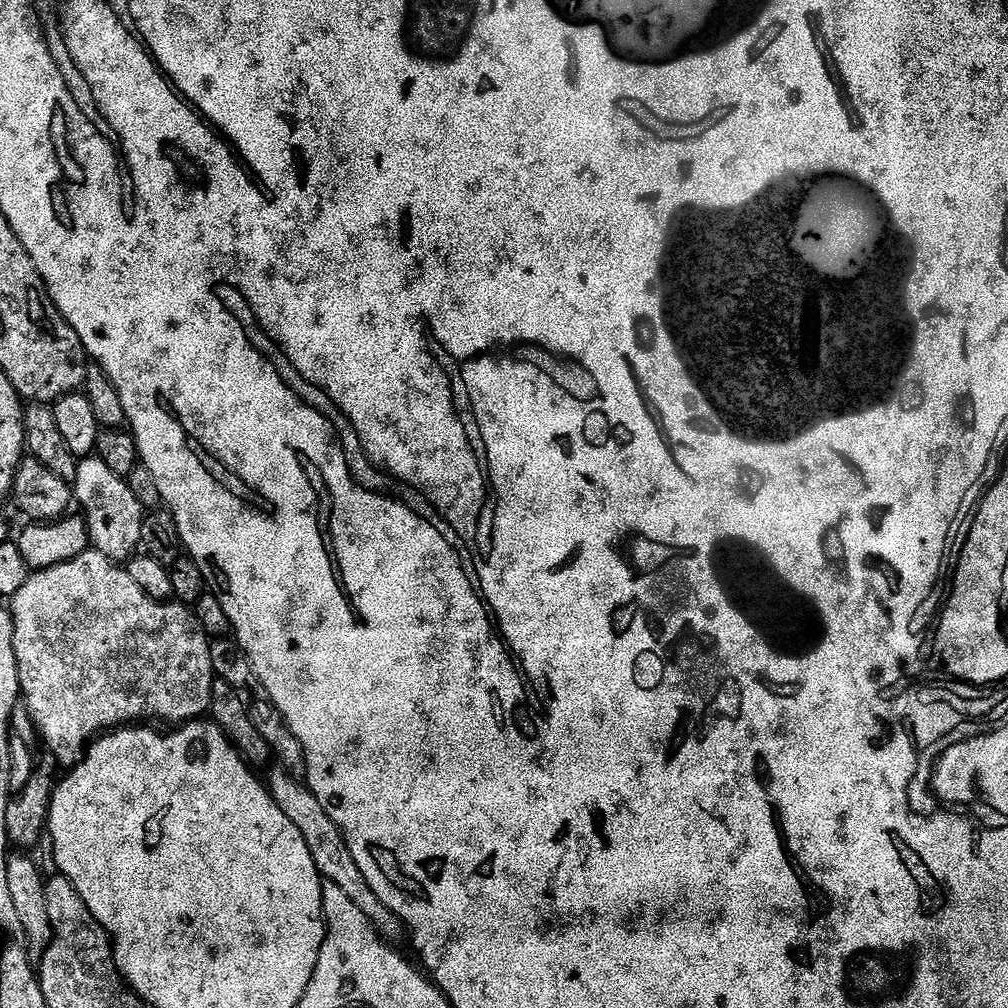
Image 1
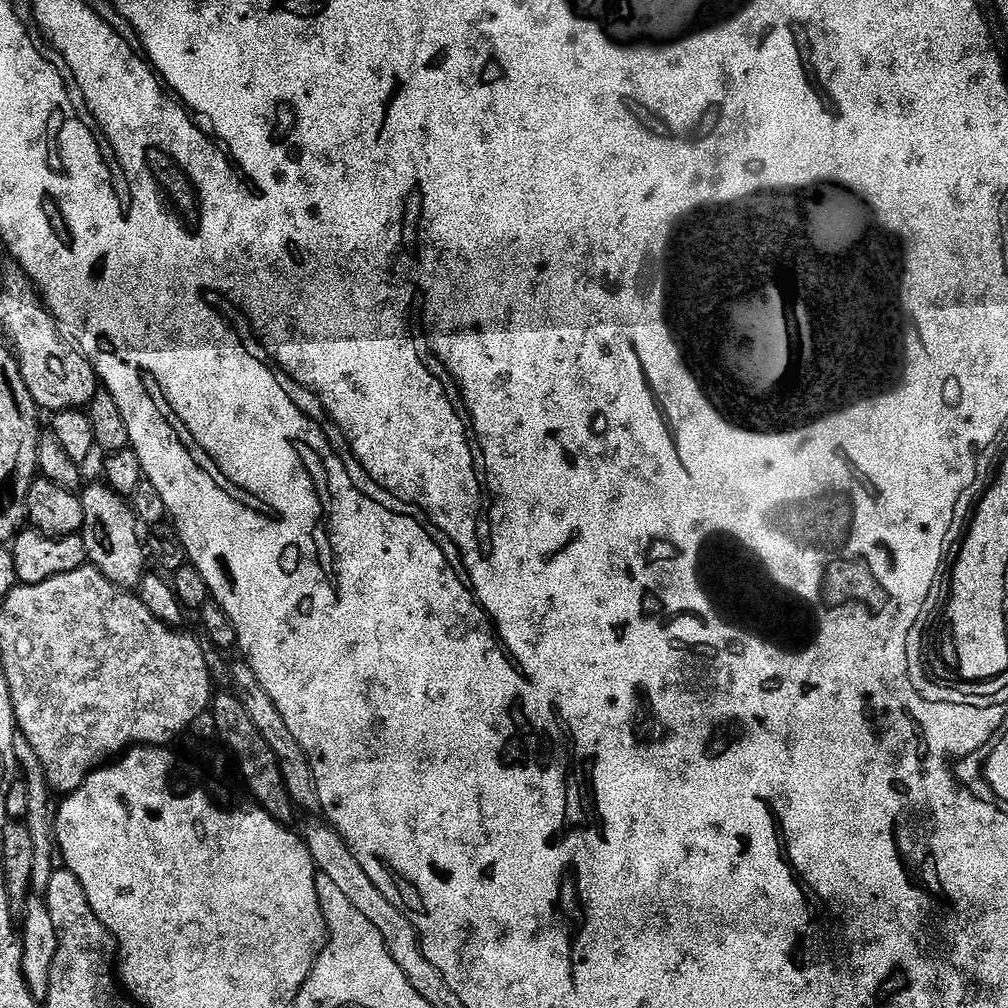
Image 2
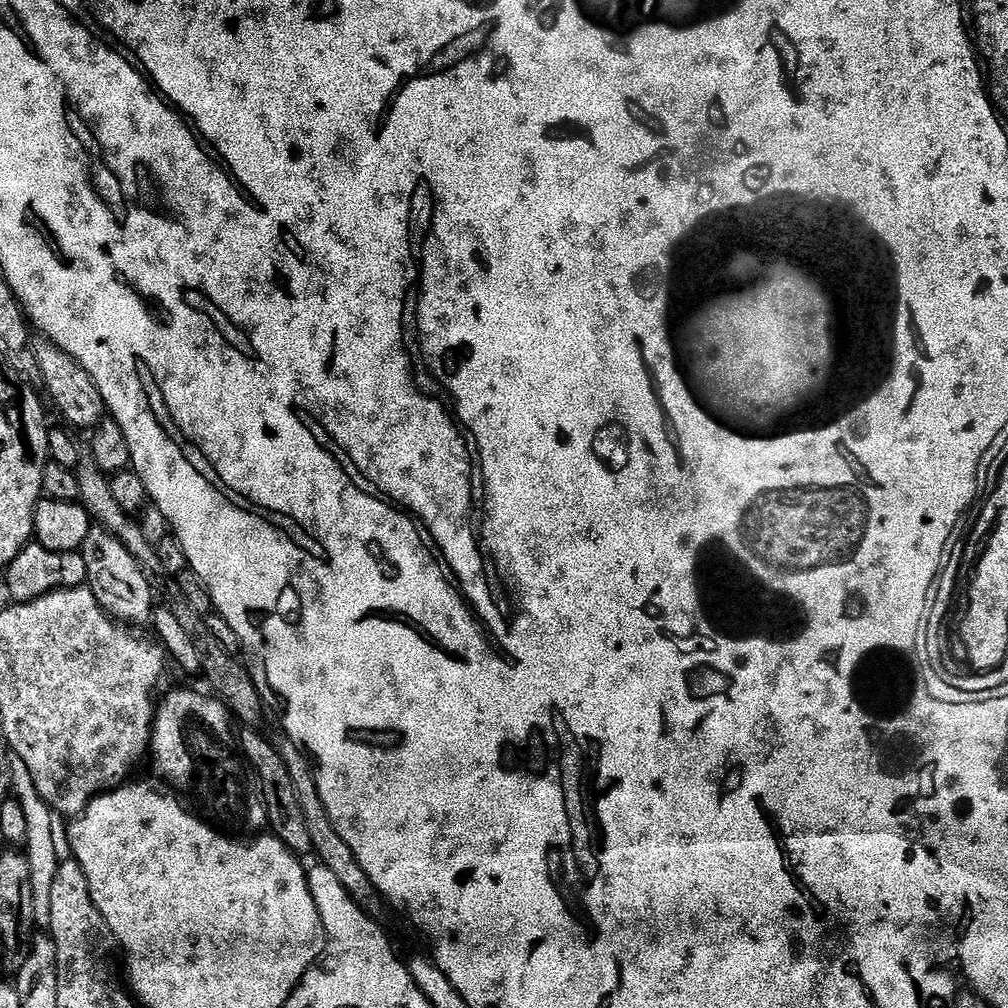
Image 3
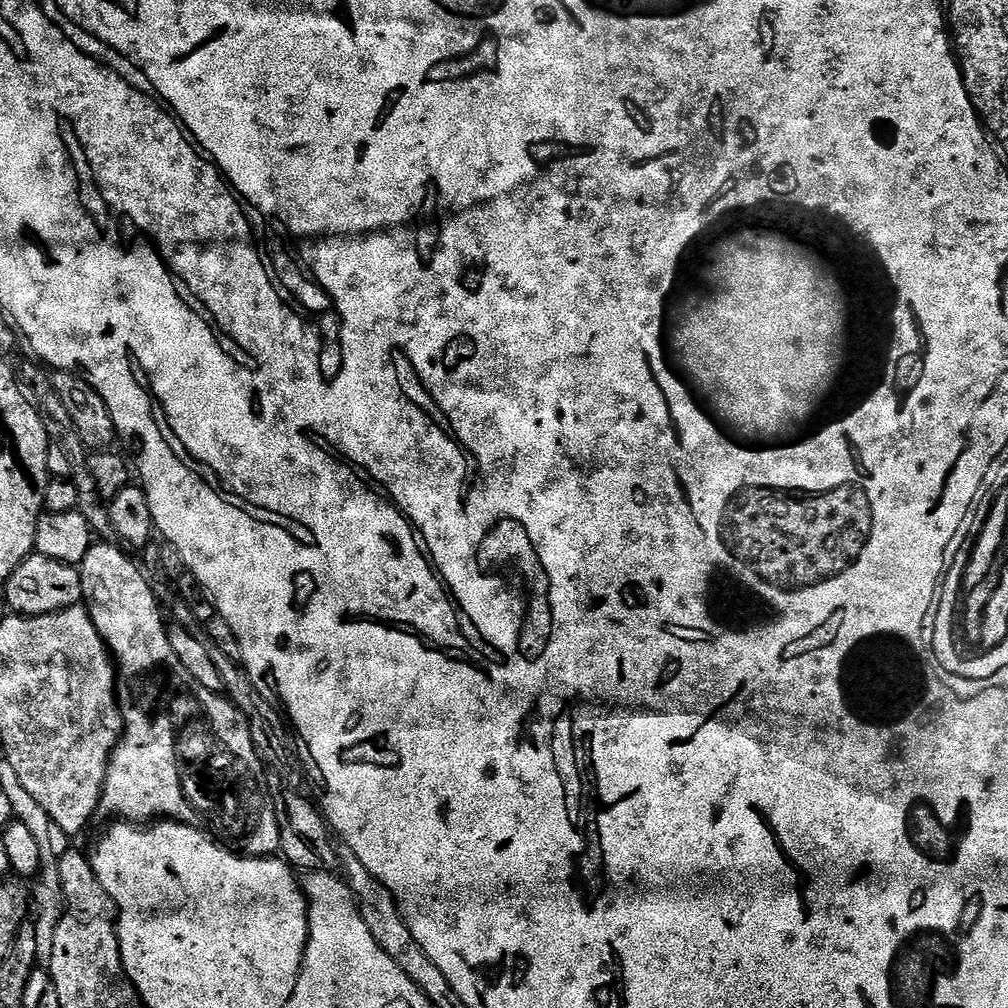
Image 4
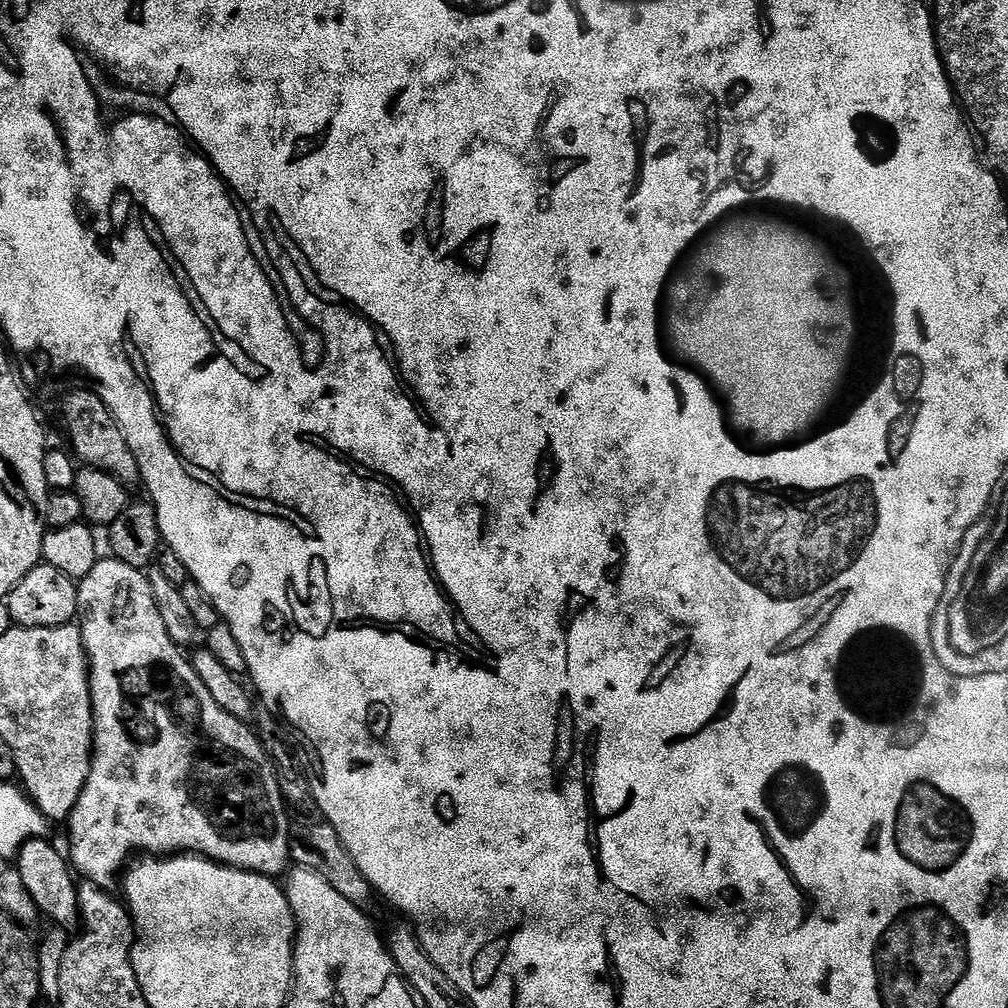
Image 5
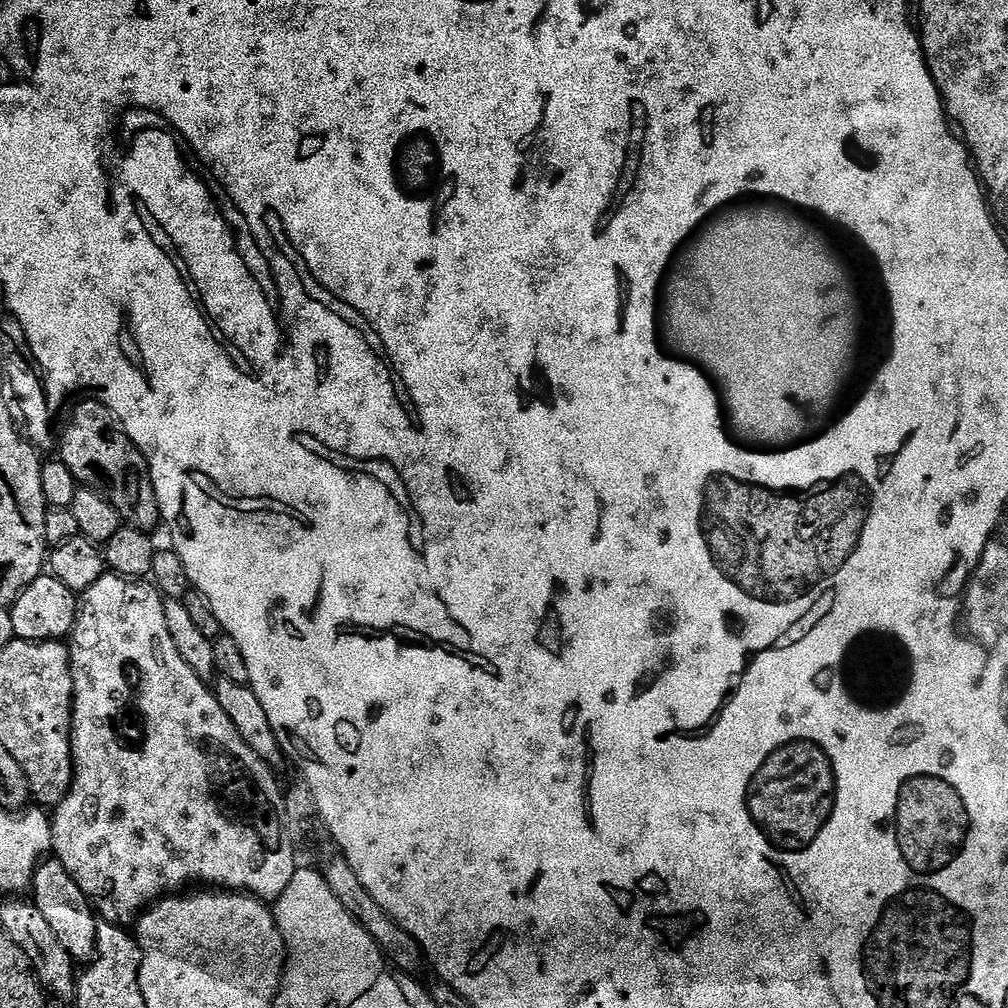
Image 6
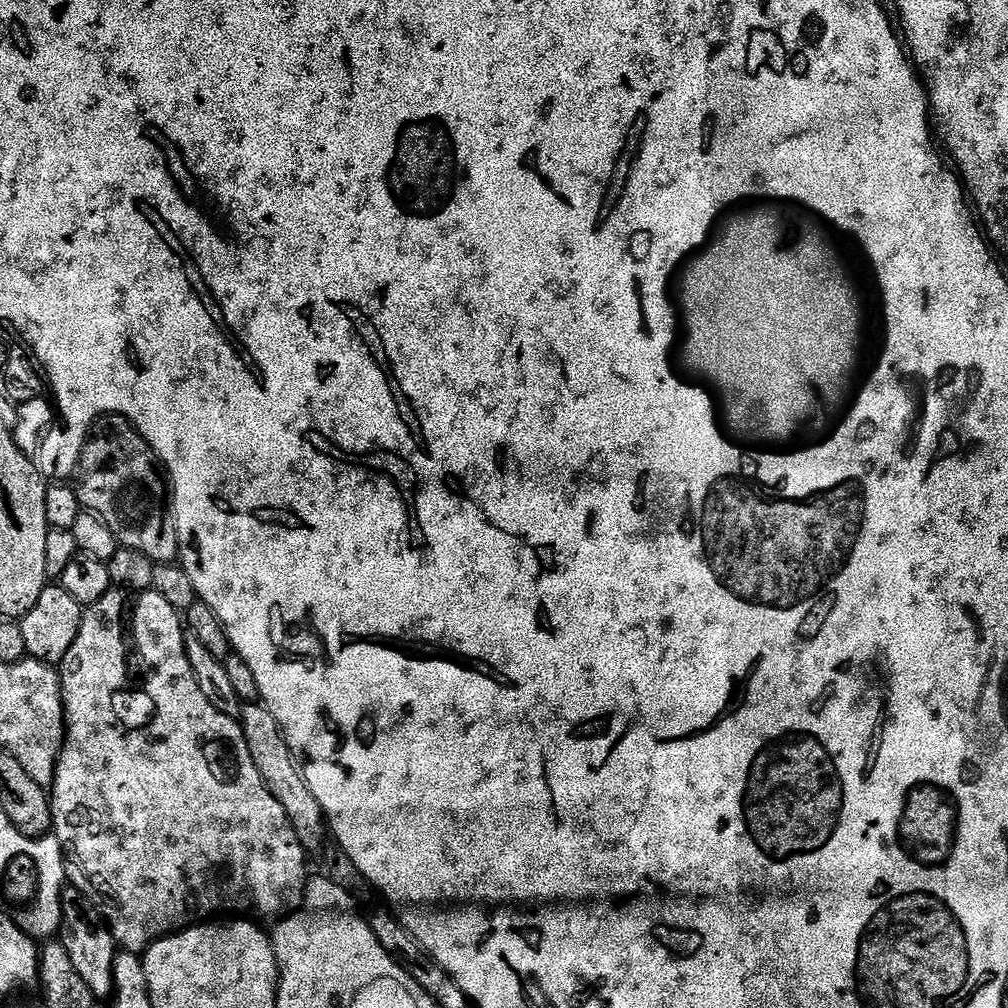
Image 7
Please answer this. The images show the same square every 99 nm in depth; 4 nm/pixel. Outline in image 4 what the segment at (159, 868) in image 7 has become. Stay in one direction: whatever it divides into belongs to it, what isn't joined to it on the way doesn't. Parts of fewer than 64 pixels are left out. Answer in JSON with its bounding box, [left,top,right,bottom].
[79,542,280,857]

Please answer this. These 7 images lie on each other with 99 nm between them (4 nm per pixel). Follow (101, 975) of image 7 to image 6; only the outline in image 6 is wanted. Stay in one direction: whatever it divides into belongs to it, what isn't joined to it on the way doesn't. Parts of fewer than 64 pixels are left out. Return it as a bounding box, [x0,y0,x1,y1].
[30,859,98,962]

